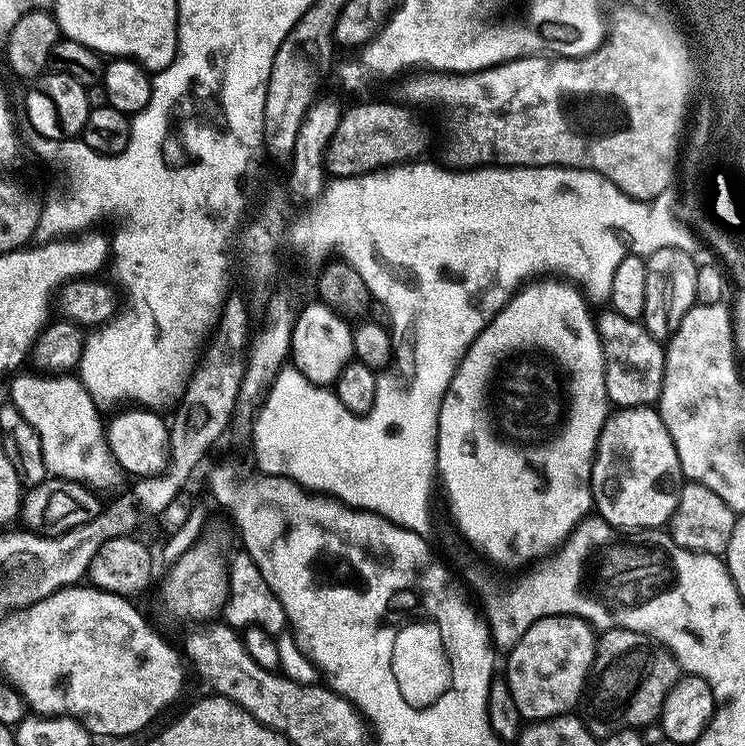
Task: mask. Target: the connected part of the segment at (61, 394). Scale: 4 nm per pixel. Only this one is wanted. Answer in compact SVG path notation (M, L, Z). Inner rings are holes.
M16 374L11 377L13 380L10 402L38 434L42 442L42 458L46 462L49 477L57 480L73 480L75 484L87 484L93 490L114 487L116 479L122 476L122 469L108 449L106 426L102 420L100 422L101 409L84 388L84 383L72 374L20 375Z

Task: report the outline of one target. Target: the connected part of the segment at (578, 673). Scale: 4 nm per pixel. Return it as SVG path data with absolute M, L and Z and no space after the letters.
M547 616L534 622L522 634L519 642L510 649L508 656L508 673L506 679L508 689L514 698L514 706L518 706L521 721L541 722L553 720L559 716L567 716L580 700L580 695L585 695L586 685L590 680L592 663L596 657L597 633L591 624L577 616Z

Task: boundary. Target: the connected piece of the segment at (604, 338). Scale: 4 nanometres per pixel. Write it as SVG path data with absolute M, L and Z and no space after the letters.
M605 310L595 317L596 331L604 347L604 377L609 405L617 409L643 408L659 401L664 377L664 348L641 323Z

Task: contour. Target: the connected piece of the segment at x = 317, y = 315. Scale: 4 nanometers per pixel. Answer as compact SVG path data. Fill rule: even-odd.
M319 302L308 304L297 311L292 331L291 367L299 370L311 383L332 386L338 374L342 374L342 370L353 359L352 328L345 317Z

